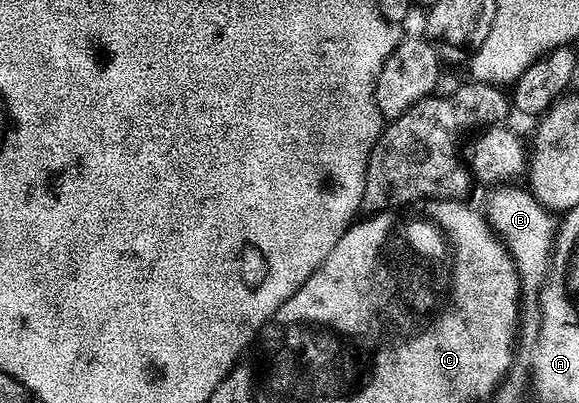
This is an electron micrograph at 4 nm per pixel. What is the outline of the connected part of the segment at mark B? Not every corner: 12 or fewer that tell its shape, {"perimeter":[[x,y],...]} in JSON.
{"perimeter":[[503,183],[485,216],[515,265],[523,337],[539,337],[539,291],[557,221]]}

